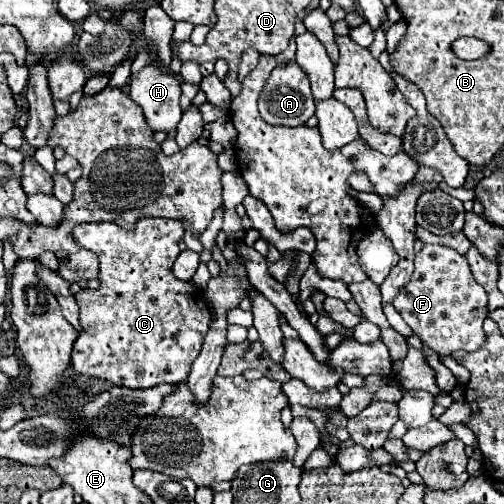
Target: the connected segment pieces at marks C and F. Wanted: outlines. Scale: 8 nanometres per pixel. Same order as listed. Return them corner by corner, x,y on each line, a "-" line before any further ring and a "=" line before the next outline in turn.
143,217
135,223
133,229
123,229
109,221
83,223
73,227
73,239
87,251
93,251
99,257
99,289
97,291
79,291
75,295
81,309
83,331
73,347
73,367
81,375
97,377
111,381
113,385
147,389
161,383
177,385
185,381
191,373
191,363
201,351
207,327
211,323
211,309
203,297
203,291
189,281
179,281
173,273
173,255
179,255
179,239
183,237
183,225
175,219
155,219
=
423,245
415,255
415,273
411,281
397,293
393,307
401,313
405,323
417,333
425,347
435,349
439,355
453,351
477,351
483,341
483,321
489,317
487,293
475,283
465,255
443,245

